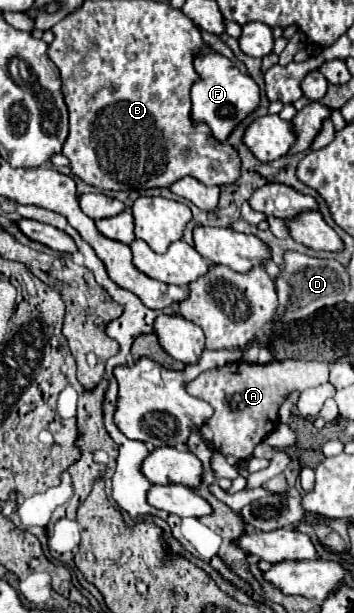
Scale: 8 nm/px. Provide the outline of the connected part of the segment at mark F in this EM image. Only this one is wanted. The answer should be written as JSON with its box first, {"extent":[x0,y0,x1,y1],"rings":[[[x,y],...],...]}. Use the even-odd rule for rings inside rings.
{"extent":[192,51,260,141],"rings":[[[216,51],[194,53],[194,69],[198,73],[198,81],[192,85],[192,123],[208,125],[212,137],[216,141],[224,141],[230,131],[260,103],[260,89],[254,79],[246,73],[240,73],[230,59]]]}

